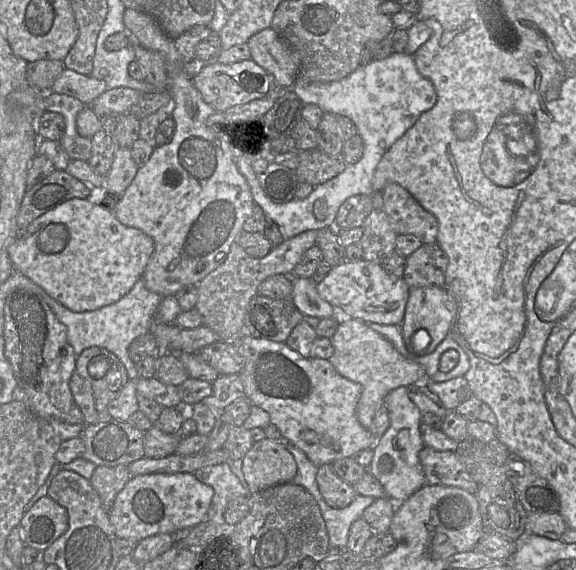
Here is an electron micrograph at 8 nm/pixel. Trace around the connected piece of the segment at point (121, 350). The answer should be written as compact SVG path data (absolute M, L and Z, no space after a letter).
M143 275L120 300L93 311L73 312L47 293L44 296L45 302L57 319L66 326L67 341L72 346L76 356L89 347L104 348L118 357L125 367L130 380L136 380L138 373L135 364L129 356L128 348L136 338L151 332L154 315L162 299L161 295L146 288Z

